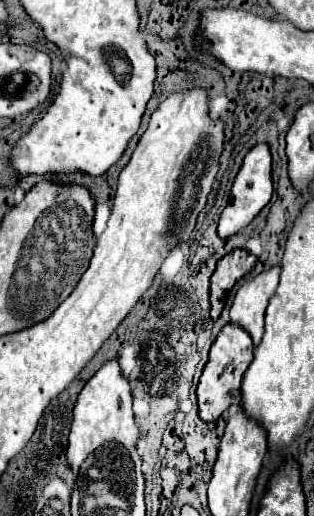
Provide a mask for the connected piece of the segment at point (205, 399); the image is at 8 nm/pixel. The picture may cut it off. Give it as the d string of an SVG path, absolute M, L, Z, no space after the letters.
M229 322L217 336L217 340L211 346L209 362L203 368L199 386L197 386L197 398L199 398L199 418L205 422L215 422L221 418L221 414L241 402L241 380L249 364L253 362L253 344L249 334L241 328Z

